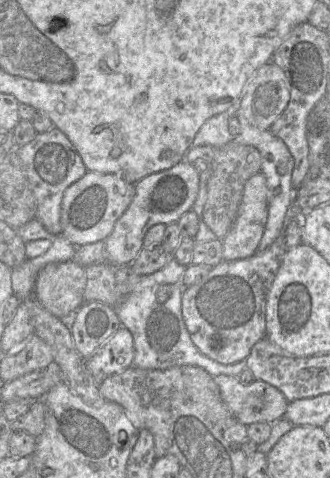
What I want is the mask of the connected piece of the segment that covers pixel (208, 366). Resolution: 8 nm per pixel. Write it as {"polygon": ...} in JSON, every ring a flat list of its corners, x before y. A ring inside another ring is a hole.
{"polygon":[[173,259,160,270,142,276,136,288,118,306,113,307,122,326,133,336,133,366,163,370,174,366,193,365,203,368,212,376,223,374,238,377,247,368,246,359,234,364,221,364,202,354,191,340,182,317,182,294,186,286,181,279,186,267],[162,284,172,284,172,292,170,297,160,304,156,298,156,291]]}

